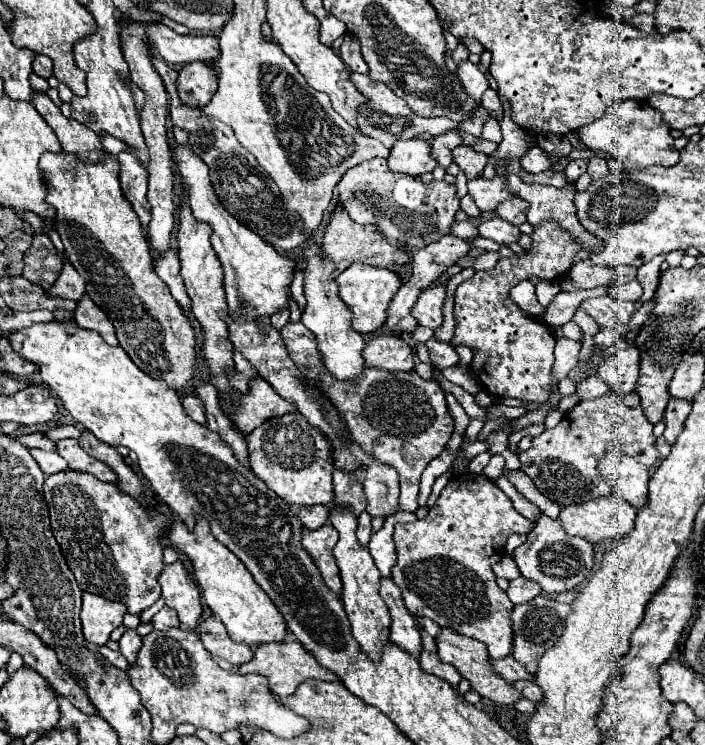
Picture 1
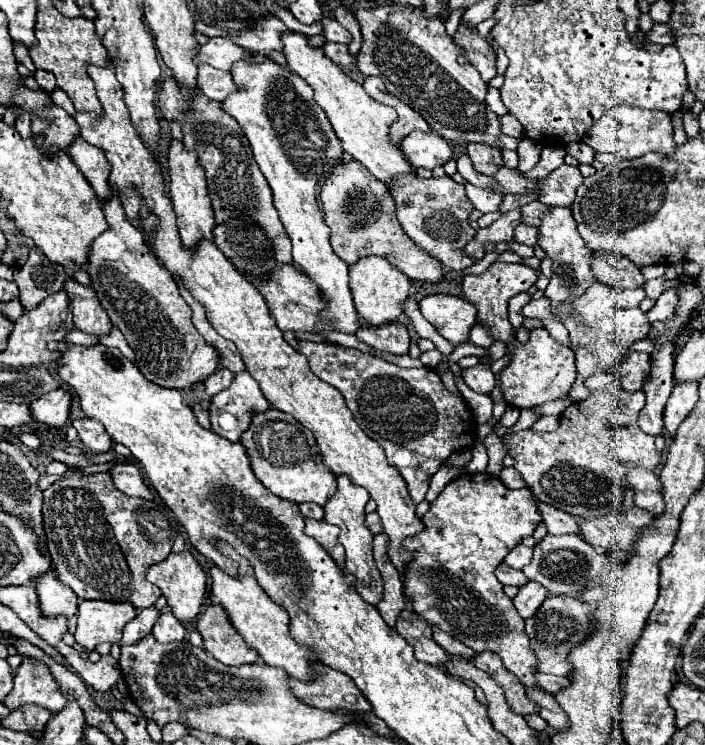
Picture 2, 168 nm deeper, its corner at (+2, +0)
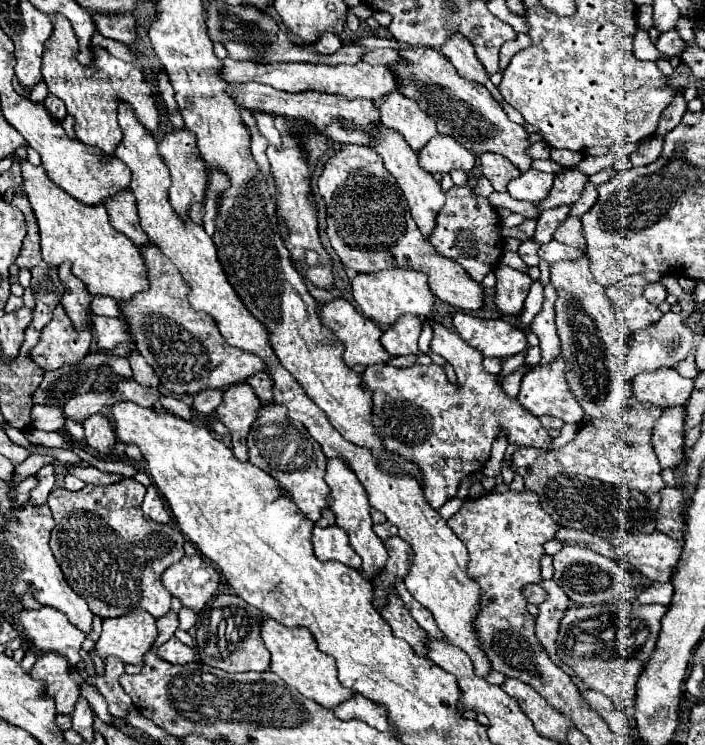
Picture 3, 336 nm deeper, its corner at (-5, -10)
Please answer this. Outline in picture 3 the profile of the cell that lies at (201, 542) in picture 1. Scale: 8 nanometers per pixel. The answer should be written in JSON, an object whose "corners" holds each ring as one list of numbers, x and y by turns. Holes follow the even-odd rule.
{"corners":[[265,618,261,626,261,638,271,652,271,670,281,680,285,680,285,684,299,690,301,696,315,700,323,708,335,708,353,696,353,692,349,688,343,688,337,680,333,658,317,648,317,642,307,628,285,628,273,618]]}

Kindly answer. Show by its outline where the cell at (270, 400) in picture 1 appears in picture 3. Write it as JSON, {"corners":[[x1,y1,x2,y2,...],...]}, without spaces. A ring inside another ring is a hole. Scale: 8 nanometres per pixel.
{"corners":[[237,384,223,392,223,402,217,406,217,418,229,428,233,454,237,460,247,460,247,446,245,438,251,424,257,420,257,410,261,402,257,400,253,388,249,384]]}

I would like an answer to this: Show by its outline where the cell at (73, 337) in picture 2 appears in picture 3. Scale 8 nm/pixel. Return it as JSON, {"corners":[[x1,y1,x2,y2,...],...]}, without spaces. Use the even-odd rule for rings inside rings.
{"corners":[[111,358,109,366,113,368,113,372,117,376,121,376,121,378,133,378,133,372,131,372,131,366,129,366,127,360,123,360,123,358]]}

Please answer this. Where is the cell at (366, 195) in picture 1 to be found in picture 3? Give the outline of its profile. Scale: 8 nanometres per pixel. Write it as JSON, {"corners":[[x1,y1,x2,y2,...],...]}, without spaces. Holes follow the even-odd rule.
{"corners":[[469,178,465,186,453,186,449,192,445,192,447,202,437,216,437,226,429,242,441,256,459,262,475,282,481,282,497,266,497,258,501,258,503,254,503,236,499,234,497,210,489,204,487,198,473,192,475,184,477,180]]}

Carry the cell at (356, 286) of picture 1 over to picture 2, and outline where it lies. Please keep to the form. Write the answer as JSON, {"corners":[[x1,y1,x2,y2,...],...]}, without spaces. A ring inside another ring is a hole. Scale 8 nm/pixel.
{"corners":[[368,256,350,266,350,292,354,298,356,312,370,326,396,322,398,316,402,314,400,304,410,296,410,286,412,286,410,278,404,276,400,270,396,270,386,258]]}

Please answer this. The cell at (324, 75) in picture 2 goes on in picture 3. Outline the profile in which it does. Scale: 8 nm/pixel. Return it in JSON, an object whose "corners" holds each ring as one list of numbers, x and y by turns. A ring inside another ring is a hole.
{"corners":[[377,124,375,128,375,146,373,150,383,158,385,162,385,168,395,176,395,180,401,184,401,190,411,206,411,214,413,214,413,220,417,222,417,228,421,230,421,234,427,238,433,234,433,224,435,224,435,218,437,218,437,212,441,210,441,206,445,204,445,194,441,190,441,184,429,174,425,172,419,162,417,162,417,154,409,148,409,144,405,142,405,138,401,138,399,132,383,126,383,124]]}

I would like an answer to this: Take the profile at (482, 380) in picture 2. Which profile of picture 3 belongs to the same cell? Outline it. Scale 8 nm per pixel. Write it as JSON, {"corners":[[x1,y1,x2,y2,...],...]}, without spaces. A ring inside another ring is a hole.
{"corners":[[433,324,433,340,429,348,443,356,445,362,453,364,457,374,457,384,451,384,443,372,443,368,427,368,427,366,411,366,397,368,391,364,375,364,369,366,367,372,367,388,373,392,373,426,379,430,385,448,397,454,407,456,415,462,423,474,423,492,427,504,439,510,447,500,457,496,461,480,479,472,491,456,493,442,503,434,509,444,537,448,541,452,551,450,553,438,547,434,537,416,529,414,517,398,509,398,503,388,497,384,497,378,483,368,483,354,469,346,457,332,445,328,443,324]]}

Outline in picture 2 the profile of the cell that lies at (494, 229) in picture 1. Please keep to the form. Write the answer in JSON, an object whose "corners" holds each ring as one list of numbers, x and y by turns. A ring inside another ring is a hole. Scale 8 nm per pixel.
{"corners":[[518,224,514,228,514,240,520,242,520,244,526,244,526,246,534,246,536,244,536,234,538,234,538,230,534,226]]}

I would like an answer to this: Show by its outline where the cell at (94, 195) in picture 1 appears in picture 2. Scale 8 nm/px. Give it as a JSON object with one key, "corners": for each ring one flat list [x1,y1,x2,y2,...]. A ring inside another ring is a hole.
{"corners":[[110,186,112,194,100,200,108,230,102,232,90,246,88,262,82,266,106,310,112,326,116,326,136,356,138,370,154,384,164,388,188,388,206,380,220,364,218,354,194,330,190,322,190,306,182,300,172,276,156,262,148,246,144,246,142,230,134,226,124,210,118,190]]}

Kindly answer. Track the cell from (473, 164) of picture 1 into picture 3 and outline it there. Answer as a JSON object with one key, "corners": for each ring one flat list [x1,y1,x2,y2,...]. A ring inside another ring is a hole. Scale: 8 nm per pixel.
{"corners":[[481,154,479,160,481,160,483,176,493,184,493,188,497,192,507,192,509,180,521,176,521,172,505,156,499,156,499,154]]}

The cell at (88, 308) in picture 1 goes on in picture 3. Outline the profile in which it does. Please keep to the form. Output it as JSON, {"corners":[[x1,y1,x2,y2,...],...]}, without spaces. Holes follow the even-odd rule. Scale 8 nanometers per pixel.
{"corners":[[69,262,59,266,59,280,61,280,63,288,65,288,61,304,63,304,65,312,67,312,67,316,73,320,75,328,81,330,81,328,91,326,91,318,87,316,89,308,91,308,91,296,85,290,85,284,81,284,81,280,77,280,71,274,71,264]]}

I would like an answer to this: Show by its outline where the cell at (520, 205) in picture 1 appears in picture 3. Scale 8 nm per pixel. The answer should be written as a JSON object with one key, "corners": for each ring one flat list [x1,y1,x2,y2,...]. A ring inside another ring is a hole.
{"corners":[[569,216,555,232,555,240,573,248,585,248,585,238,581,236,581,218]]}

